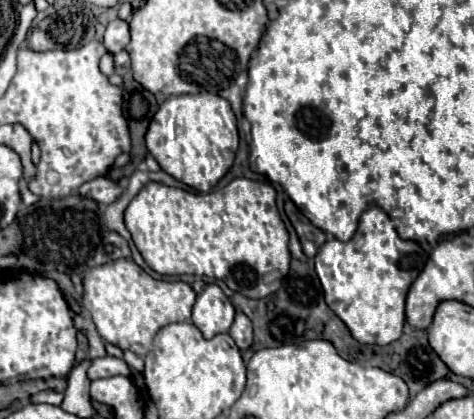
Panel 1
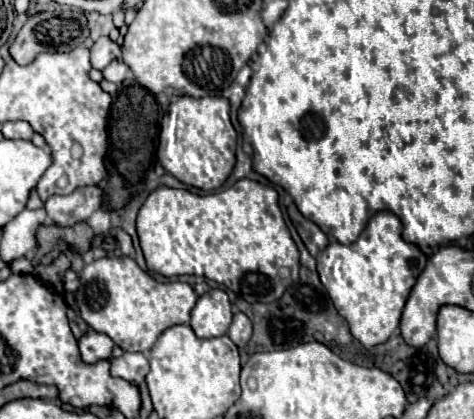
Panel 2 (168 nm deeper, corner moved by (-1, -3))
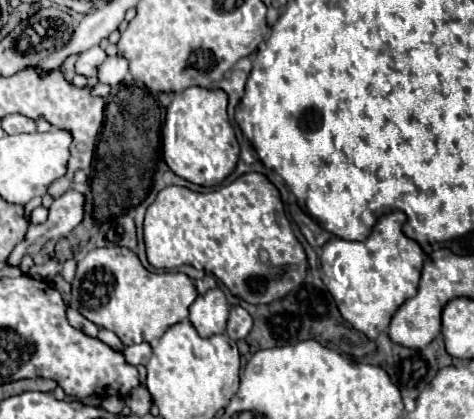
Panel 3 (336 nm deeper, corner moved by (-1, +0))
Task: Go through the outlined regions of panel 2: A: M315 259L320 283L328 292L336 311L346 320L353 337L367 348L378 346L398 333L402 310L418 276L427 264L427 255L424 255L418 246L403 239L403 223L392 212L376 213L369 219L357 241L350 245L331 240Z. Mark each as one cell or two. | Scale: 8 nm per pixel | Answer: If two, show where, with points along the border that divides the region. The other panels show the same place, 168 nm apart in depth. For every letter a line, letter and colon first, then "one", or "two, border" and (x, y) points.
A: one

